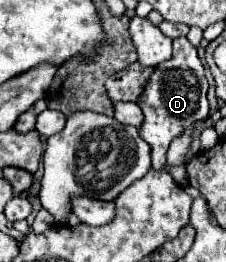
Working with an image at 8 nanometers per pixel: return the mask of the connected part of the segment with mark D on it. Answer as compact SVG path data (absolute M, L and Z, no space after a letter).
M186 37L174 39L172 59L166 61L162 67L154 69L146 85L146 91L140 97L140 105L148 105L148 107L140 107L144 113L140 137L152 149L152 167L156 171L160 171L166 165L166 151L172 139L180 137L192 123L208 117L210 105L206 99L206 91L208 91L208 81L204 77L204 65L198 59L196 47Z

